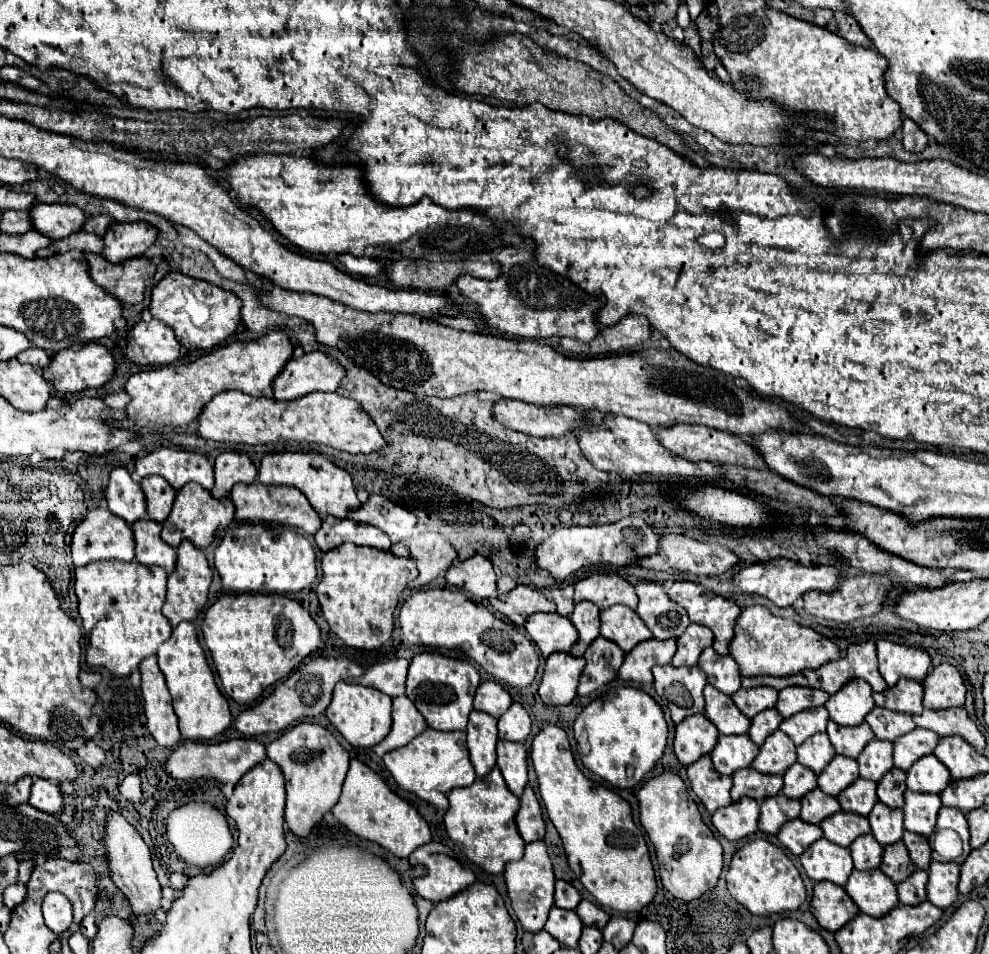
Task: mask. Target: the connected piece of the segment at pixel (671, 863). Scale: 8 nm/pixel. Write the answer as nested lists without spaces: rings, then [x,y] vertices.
[[[674,773],[648,779],[638,791],[640,823],[646,829],[658,859],[662,885],[678,899],[692,901],[714,889],[722,871],[722,845],[702,821],[684,781]]]

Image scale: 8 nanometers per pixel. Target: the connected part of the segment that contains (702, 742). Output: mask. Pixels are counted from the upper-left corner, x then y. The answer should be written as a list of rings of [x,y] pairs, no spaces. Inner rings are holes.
[[[704,713],[690,715],[676,725],[674,753],[682,765],[690,765],[714,749],[718,735],[716,725],[712,725]]]

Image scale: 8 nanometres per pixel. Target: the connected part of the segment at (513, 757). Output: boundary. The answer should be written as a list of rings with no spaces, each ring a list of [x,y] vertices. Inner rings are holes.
[[[498,741],[498,769],[514,795],[522,795],[522,789],[528,783],[528,767],[526,767],[526,749],[522,743]]]

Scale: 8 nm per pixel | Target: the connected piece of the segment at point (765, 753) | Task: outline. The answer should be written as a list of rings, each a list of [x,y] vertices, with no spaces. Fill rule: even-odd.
[[[776,729],[760,747],[758,757],[752,761],[752,767],[760,773],[782,775],[792,763],[796,763],[796,745],[786,733]]]

